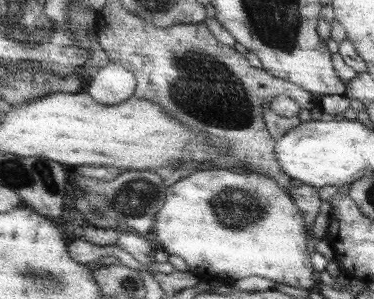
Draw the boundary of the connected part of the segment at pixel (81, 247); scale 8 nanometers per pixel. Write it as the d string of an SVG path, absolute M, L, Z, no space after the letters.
M80 238L70 243L67 246L67 249L69 255L81 265L93 261L99 261L101 257L105 257L107 255L113 255L113 257L116 257L121 264L127 266L129 269L132 269L135 266L131 255L129 255L126 251L119 249L117 246L101 247L93 245Z

